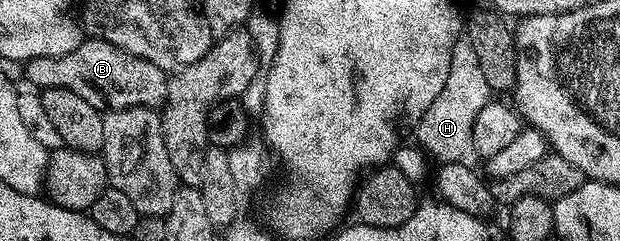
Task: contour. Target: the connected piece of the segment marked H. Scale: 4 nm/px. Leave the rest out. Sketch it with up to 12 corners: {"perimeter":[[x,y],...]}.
{"perimeter":[[466,37],[414,128],[440,164],[475,167],[477,113],[493,92]]}

